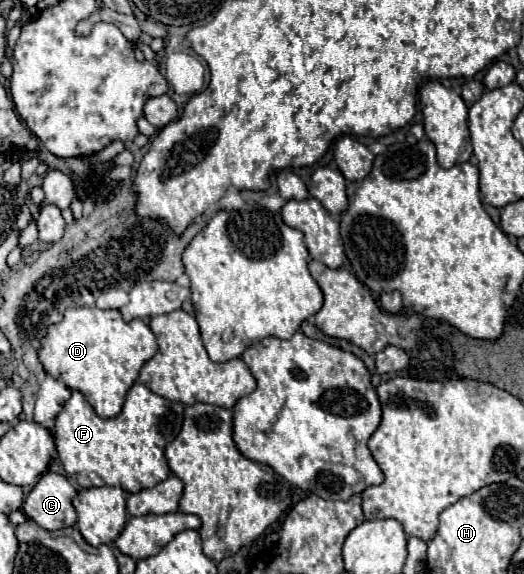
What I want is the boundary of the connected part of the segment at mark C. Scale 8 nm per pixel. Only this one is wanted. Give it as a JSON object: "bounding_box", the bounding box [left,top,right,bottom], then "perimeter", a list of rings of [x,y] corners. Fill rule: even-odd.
{"bounding_box":[23,472,77,530],"perimeter":[[[45,472],[37,486],[23,502],[23,514],[45,530],[61,530],[75,526],[77,512],[73,498],[77,490],[73,484],[55,472]]]}

